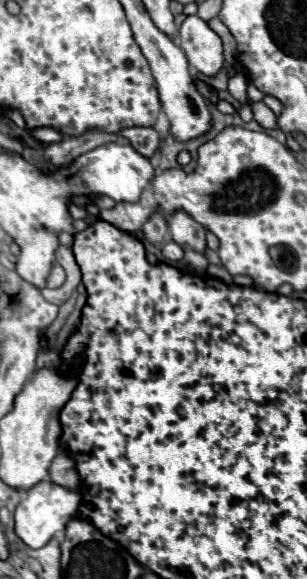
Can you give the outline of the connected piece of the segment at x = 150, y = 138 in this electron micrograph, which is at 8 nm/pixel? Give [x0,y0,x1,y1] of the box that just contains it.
[120,128,160,158]

